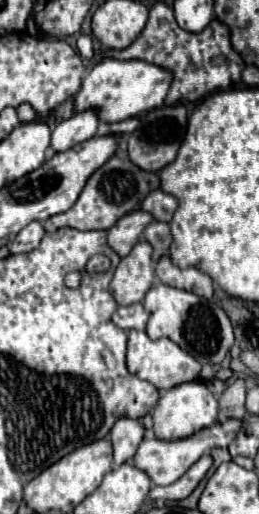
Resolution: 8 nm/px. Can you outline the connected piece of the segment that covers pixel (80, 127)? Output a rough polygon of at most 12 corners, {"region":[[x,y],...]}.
{"region":[[86,109],[52,131],[50,147],[66,151],[96,135],[98,111]]}

